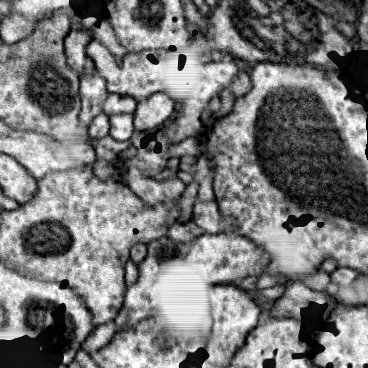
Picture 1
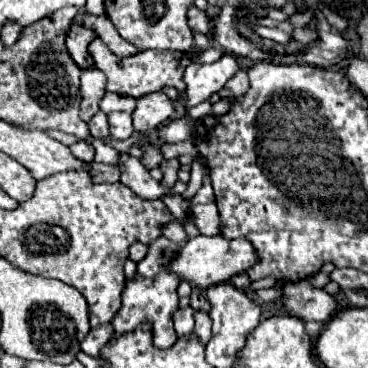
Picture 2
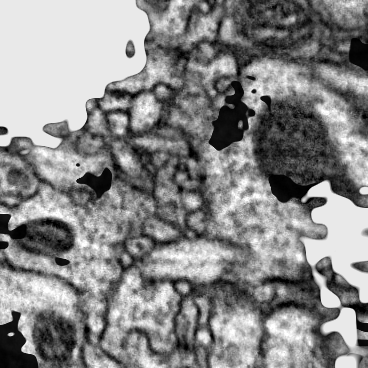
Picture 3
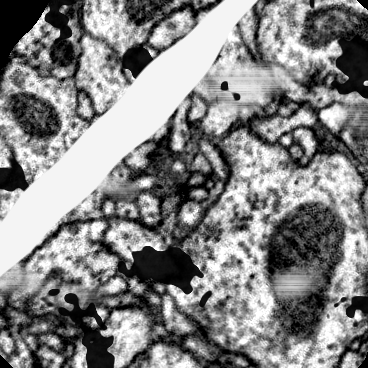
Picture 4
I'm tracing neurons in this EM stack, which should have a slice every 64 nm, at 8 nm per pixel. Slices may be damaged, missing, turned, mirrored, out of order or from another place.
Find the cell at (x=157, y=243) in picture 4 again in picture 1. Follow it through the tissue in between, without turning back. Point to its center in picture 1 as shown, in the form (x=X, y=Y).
(x=216, y=259)

